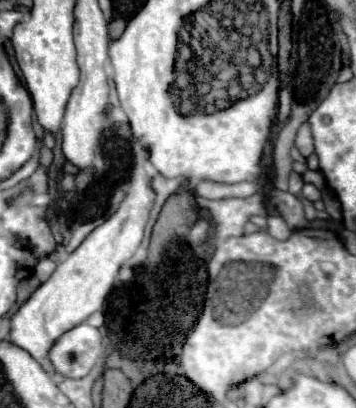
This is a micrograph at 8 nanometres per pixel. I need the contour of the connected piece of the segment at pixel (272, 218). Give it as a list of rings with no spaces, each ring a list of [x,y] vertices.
[[[269,215],[267,217],[267,231],[275,237],[275,239],[279,239],[279,241],[285,241],[289,235],[291,235],[291,229],[289,229],[289,225],[283,221],[283,217],[279,217],[279,215]]]

